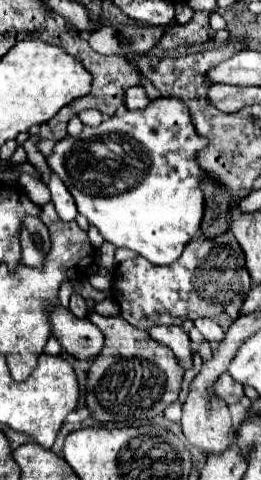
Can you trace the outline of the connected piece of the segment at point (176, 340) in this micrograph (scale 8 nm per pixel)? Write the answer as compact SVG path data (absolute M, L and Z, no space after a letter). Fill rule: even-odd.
M173 326L173 328L153 328L151 330L153 340L167 344L177 356L177 364L181 364L183 370L193 368L193 354L191 354L191 340L187 336L187 332L181 326Z

